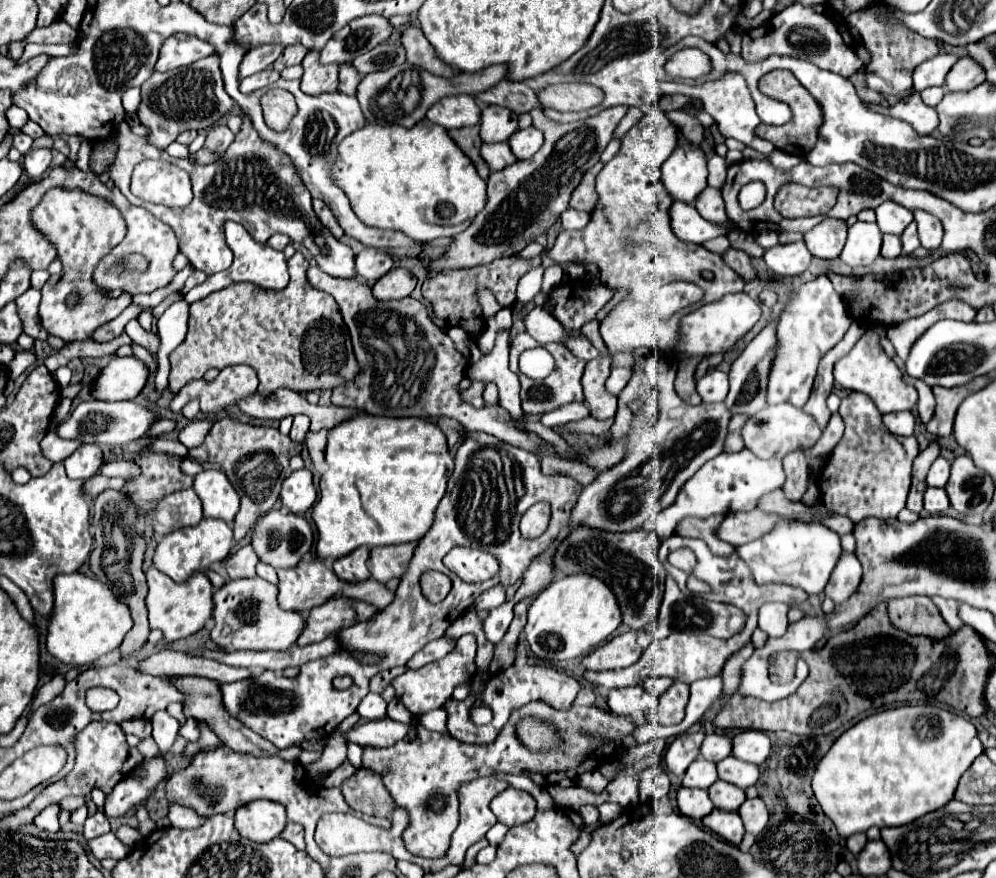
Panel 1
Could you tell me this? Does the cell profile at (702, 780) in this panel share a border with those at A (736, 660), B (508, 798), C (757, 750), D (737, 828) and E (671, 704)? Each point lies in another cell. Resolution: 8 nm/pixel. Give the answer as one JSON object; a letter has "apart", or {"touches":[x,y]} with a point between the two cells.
{"A":"apart","B":"apart","C":"apart","D":"apart","E":"apart"}

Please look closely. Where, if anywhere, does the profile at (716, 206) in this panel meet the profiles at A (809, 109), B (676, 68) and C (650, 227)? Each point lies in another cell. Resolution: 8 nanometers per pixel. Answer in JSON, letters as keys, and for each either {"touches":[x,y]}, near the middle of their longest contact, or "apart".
{"A":"apart","B":"apart","C":"apart"}

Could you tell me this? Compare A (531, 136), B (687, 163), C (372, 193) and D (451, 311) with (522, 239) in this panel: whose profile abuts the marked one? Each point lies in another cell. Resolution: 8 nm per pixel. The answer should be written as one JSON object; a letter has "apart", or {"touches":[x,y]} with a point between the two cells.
{"A":{"touches":[539,147]},"B":"apart","C":{"touches":[479,211]},"D":{"touches":[472,266]}}

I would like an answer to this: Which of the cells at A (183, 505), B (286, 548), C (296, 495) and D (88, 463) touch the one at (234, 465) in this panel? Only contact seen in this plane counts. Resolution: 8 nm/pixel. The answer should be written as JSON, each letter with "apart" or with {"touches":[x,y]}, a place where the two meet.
{"A":"apart","B":{"touches":[261,517]},"C":{"touches":[280,487]},"D":"apart"}

